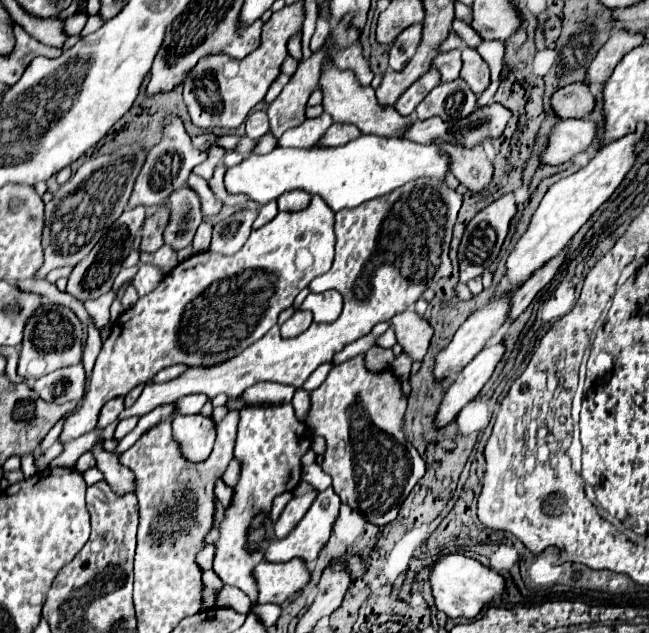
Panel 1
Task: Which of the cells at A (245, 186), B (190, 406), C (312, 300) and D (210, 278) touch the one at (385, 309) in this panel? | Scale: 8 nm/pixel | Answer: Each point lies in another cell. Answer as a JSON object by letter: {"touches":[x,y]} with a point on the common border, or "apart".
{"A":{"touches":[391,192]},"B":{"touches":[193,393]},"C":{"touches":[342,304]},"D":{"touches":[234,355]}}

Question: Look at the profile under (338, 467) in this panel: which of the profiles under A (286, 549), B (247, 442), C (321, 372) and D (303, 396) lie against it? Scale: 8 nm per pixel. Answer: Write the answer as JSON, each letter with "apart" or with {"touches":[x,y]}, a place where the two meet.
{"A":{"touches":[336,493]},"B":{"touches":[308,429]},"C":{"touches":[322,381]},"D":{"touches":[308,409]}}

